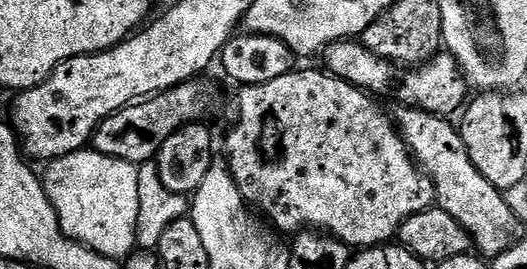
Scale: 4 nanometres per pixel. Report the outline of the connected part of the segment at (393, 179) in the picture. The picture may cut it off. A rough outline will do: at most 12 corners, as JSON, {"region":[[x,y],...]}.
{"region":[[322,69],[242,87],[224,159],[279,232],[389,244],[435,206]]}

